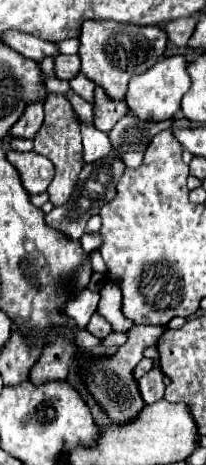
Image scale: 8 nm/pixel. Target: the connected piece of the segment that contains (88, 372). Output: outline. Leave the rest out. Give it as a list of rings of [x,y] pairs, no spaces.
[[[133,325],[129,329],[127,343],[123,347],[119,347],[111,359],[103,357],[103,359],[95,359],[95,363],[89,361],[89,365],[83,369],[83,379],[85,379],[87,389],[97,399],[97,403],[109,413],[109,417],[115,425],[123,425],[123,423],[135,419],[137,413],[145,407],[143,399],[139,395],[137,381],[133,379],[133,367],[143,359],[143,349],[147,345],[155,345],[163,331],[165,331],[165,327],[137,327],[137,325]]]

